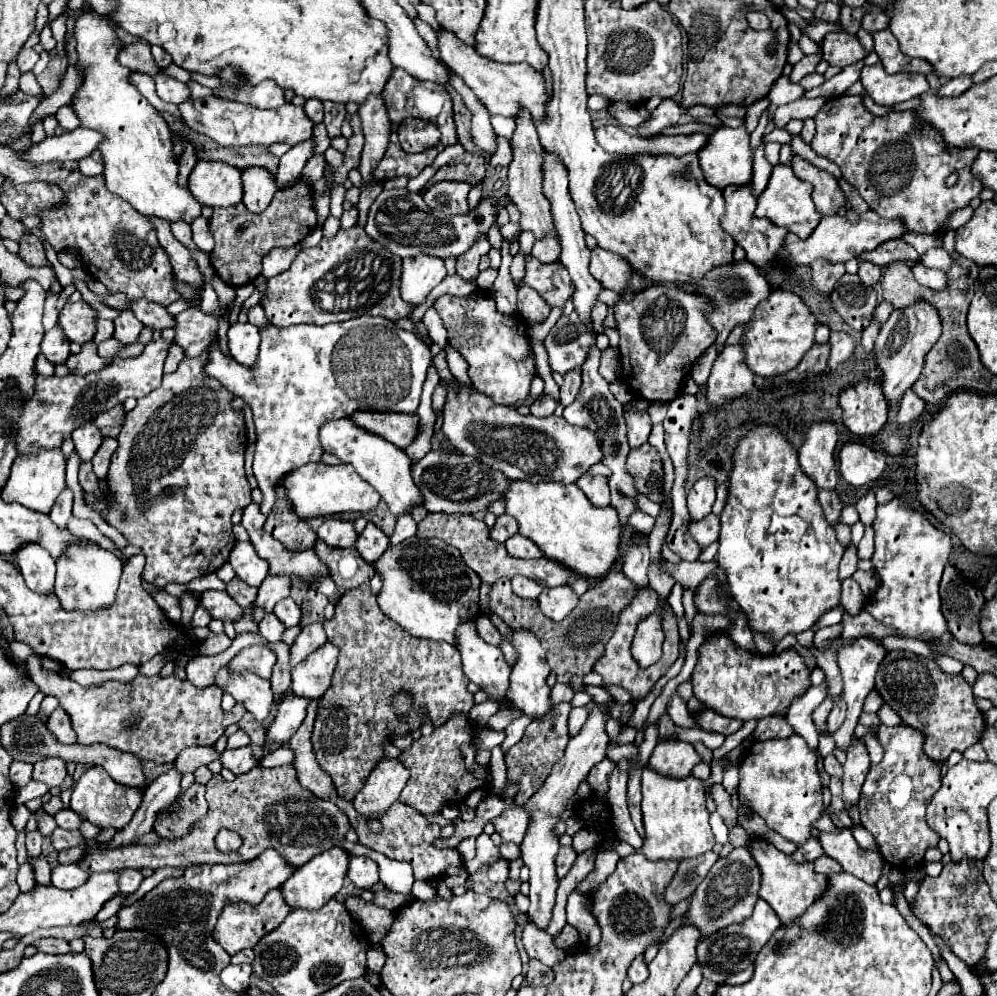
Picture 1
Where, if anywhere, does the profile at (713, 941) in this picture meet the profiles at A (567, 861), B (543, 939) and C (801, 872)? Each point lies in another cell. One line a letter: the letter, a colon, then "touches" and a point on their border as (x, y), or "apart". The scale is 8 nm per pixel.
A: apart
B: apart
C: touches (772, 908)

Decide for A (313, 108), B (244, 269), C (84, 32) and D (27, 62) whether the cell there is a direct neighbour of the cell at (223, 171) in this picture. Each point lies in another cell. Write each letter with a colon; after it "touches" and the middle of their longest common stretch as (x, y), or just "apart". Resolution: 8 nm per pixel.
A: apart
B: touches (228, 206)
C: touches (195, 196)
D: apart

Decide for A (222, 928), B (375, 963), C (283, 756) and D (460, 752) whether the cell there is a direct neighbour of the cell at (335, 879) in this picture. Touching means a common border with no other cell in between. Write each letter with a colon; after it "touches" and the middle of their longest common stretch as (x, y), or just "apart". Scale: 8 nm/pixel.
A: touches (285, 899)
B: apart
C: apart
D: apart

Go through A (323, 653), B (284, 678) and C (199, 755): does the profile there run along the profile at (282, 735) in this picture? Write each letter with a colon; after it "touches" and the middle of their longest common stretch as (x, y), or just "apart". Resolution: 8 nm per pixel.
A: touches (302, 695)
B: touches (276, 715)
C: apart

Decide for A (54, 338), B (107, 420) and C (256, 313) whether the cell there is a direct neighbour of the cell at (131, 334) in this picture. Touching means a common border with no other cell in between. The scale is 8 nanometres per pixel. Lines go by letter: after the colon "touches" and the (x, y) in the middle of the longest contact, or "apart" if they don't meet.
A: apart
B: apart
C: apart

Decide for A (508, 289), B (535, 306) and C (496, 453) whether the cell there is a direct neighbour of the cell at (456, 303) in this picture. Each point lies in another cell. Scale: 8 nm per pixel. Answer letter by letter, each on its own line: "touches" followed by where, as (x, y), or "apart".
A: touches (497, 307)
B: touches (523, 318)
C: touches (489, 397)

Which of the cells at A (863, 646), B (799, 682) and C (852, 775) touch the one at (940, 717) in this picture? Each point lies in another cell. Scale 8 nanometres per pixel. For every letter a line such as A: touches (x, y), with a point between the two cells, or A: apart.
A: touches (878, 668)
B: apart
C: apart

